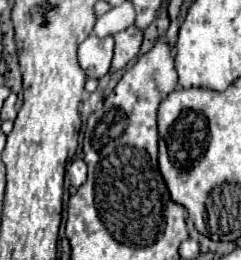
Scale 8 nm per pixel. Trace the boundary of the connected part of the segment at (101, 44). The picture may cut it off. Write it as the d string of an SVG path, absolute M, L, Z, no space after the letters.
M91 33L81 45L79 45L79 67L85 71L87 77L101 79L113 59L113 37L97 37Z

